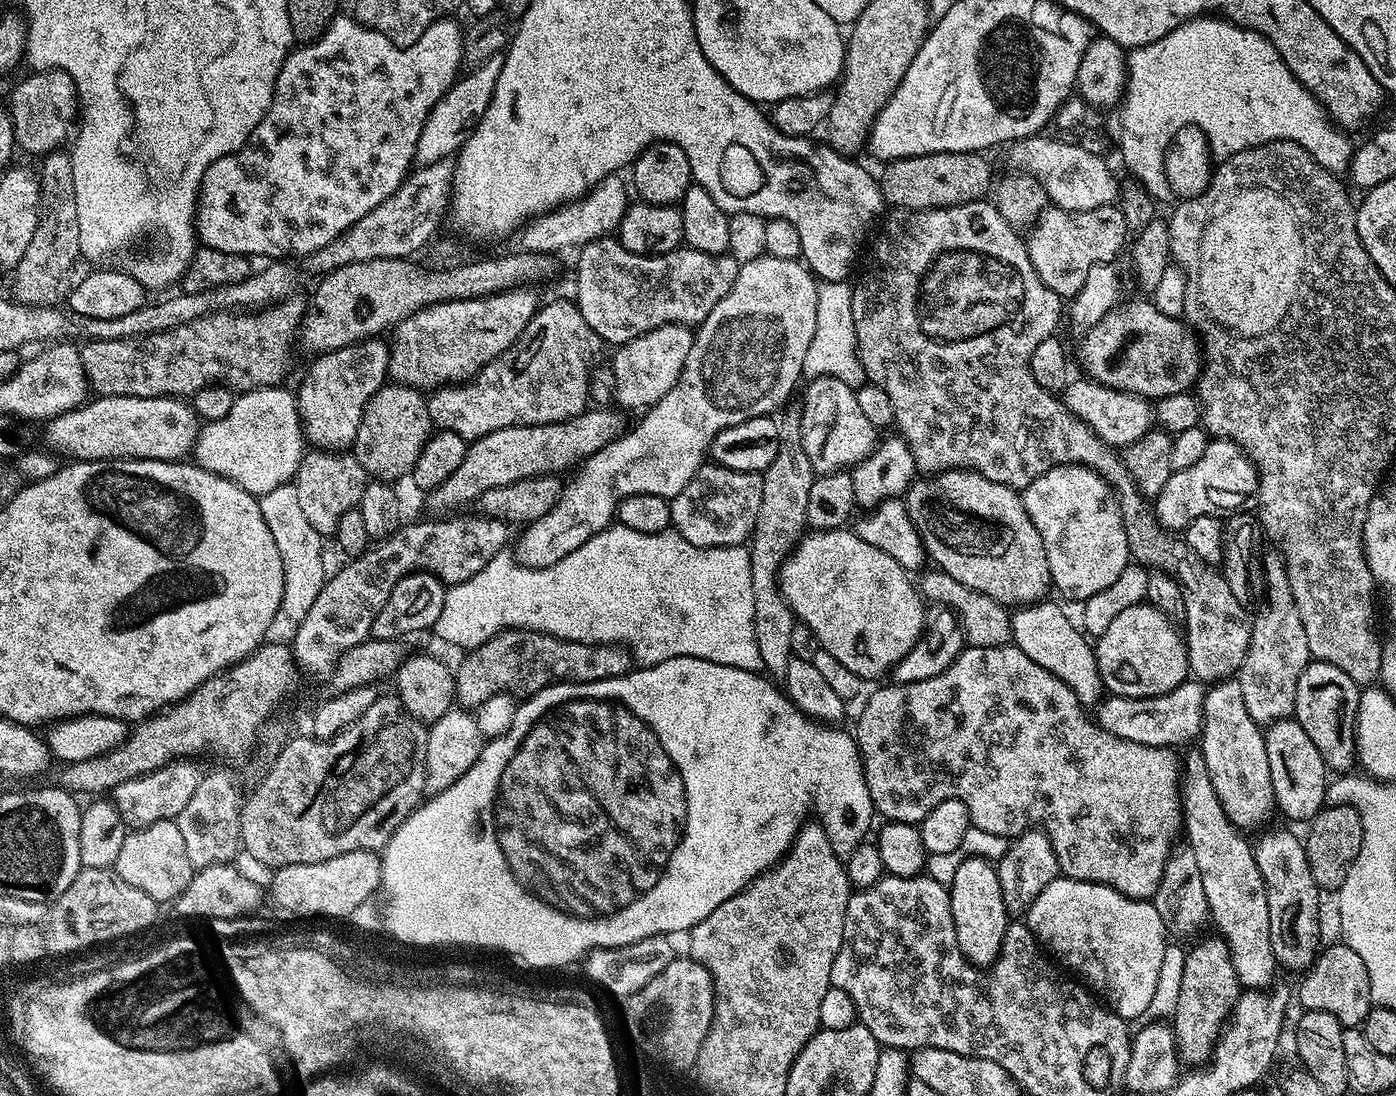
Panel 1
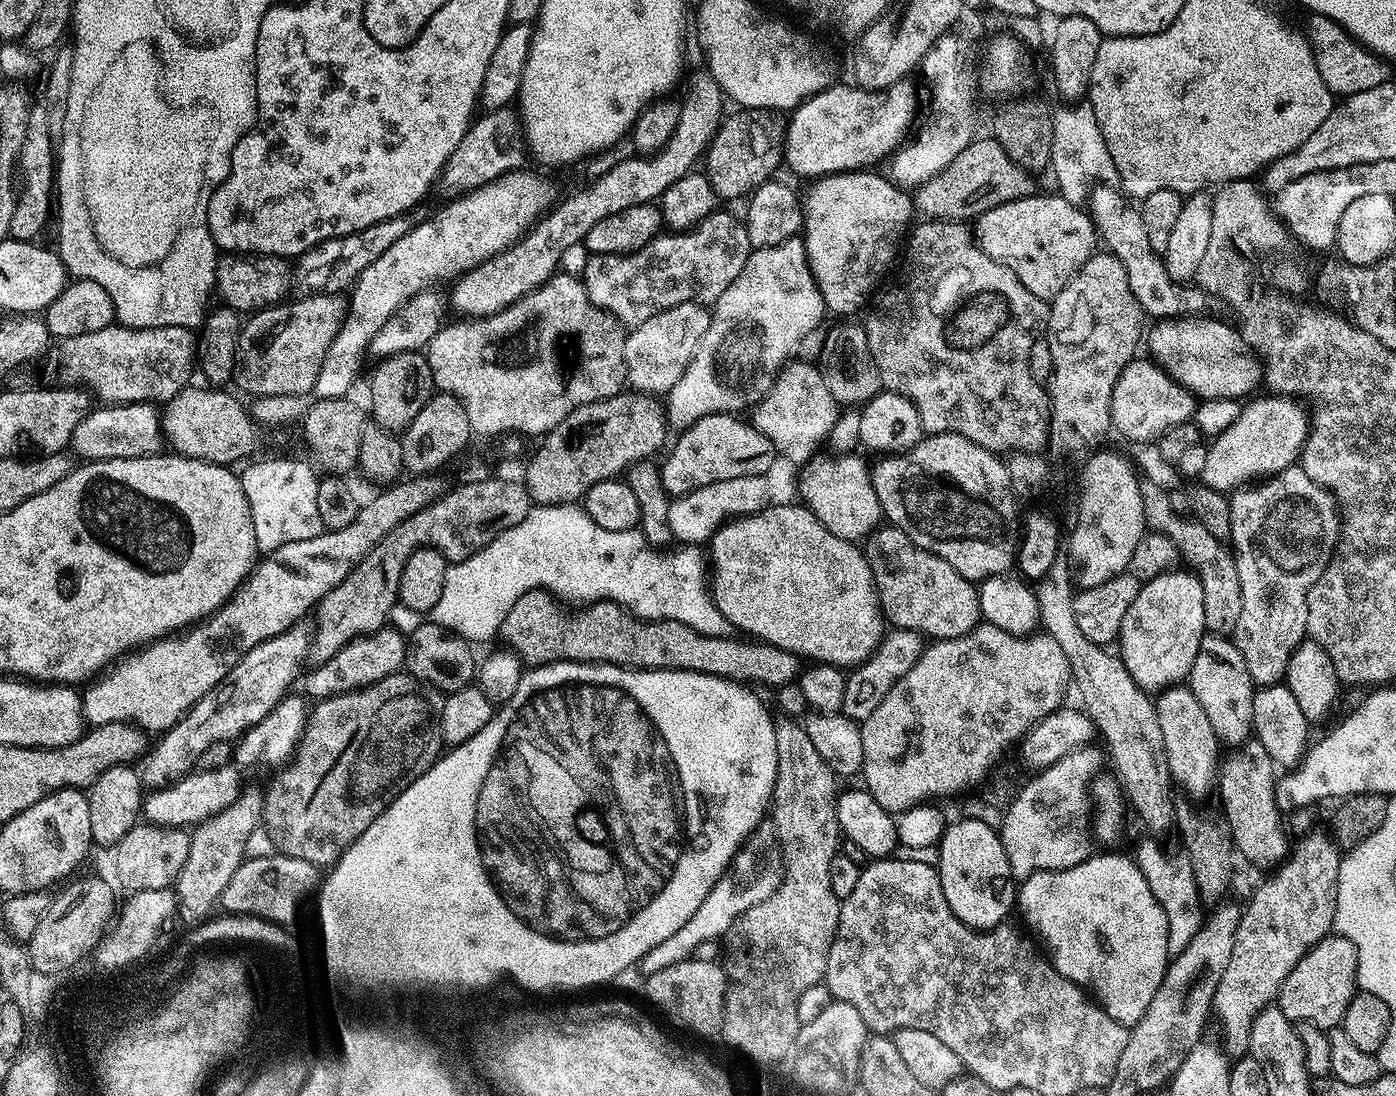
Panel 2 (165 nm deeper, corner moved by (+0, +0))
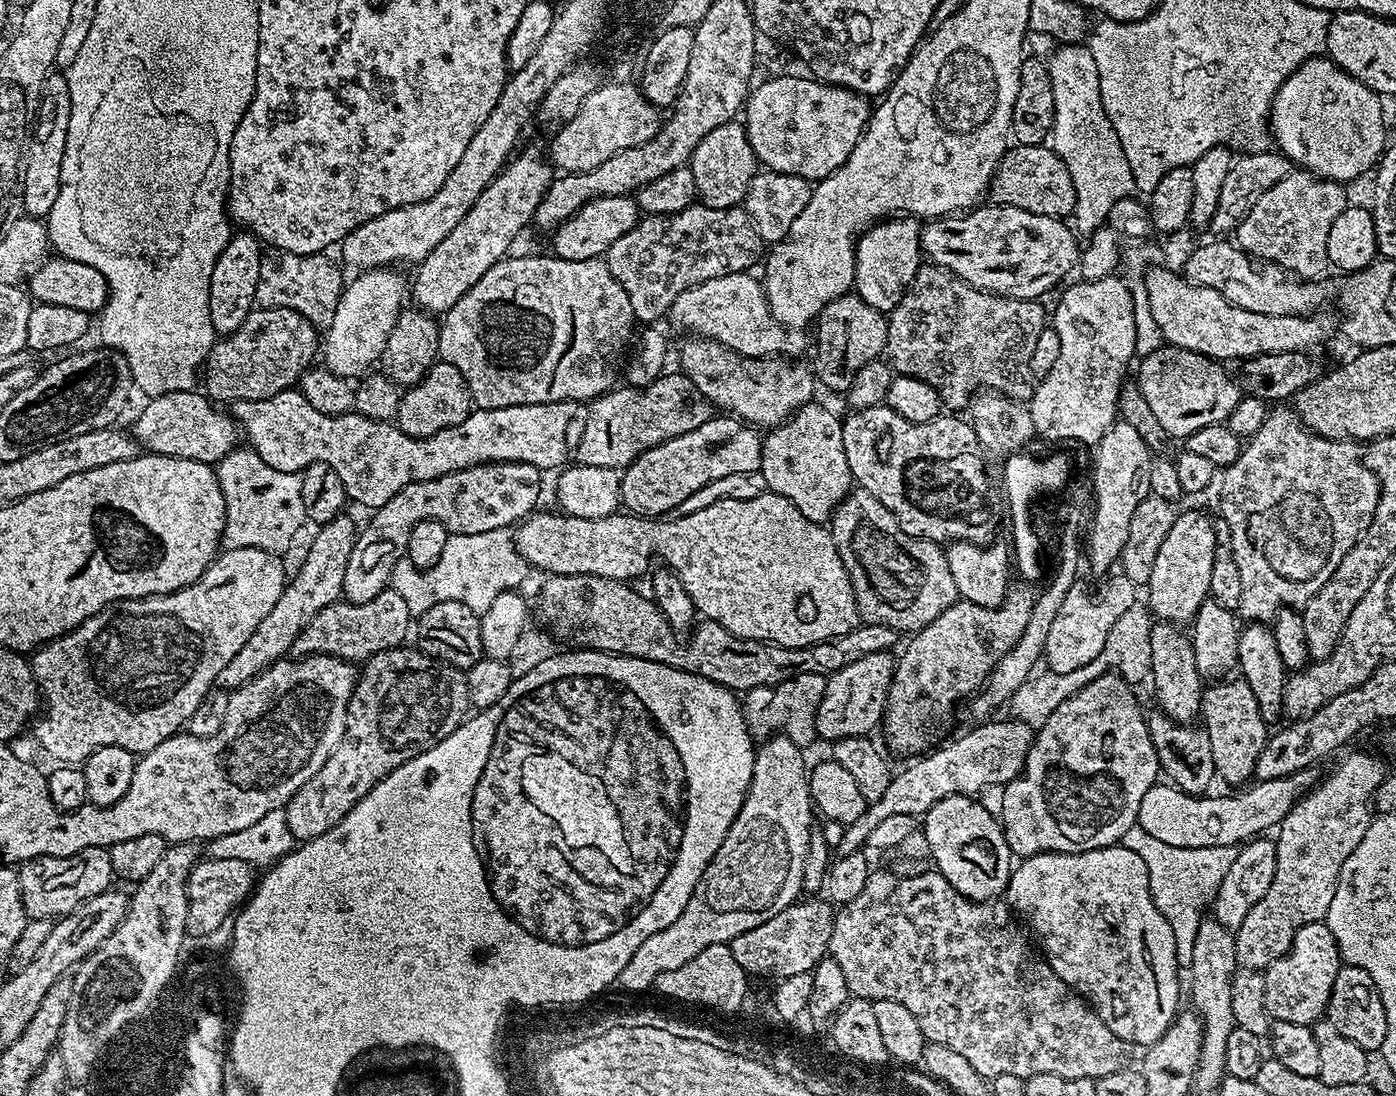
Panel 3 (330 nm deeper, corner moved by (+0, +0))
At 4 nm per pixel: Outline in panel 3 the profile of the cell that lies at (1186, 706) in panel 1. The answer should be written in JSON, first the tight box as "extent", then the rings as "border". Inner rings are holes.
{"extent":[868,719,1033,826],"border":[[[996,719],[977,723],[974,726],[977,728],[962,733],[949,744],[933,747],[927,754],[913,759],[909,768],[902,769],[900,773],[897,771],[882,796],[868,805],[872,810],[872,825],[878,826],[878,822],[891,818],[893,814],[922,818],[930,806],[934,806],[934,802],[942,802],[942,798],[975,797],[986,786],[1006,785],[1018,776],[1024,769],[1032,745],[1033,729],[1020,720]]]}

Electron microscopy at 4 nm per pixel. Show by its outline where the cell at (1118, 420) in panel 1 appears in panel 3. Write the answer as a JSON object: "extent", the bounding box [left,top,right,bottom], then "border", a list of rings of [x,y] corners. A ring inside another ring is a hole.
{"extent":[1139,346,1242,438],"border":[[[1162,346],[1143,357],[1139,363],[1140,389],[1169,438],[1186,438],[1194,434],[1194,430],[1202,430],[1202,426],[1225,423],[1234,406],[1238,406],[1242,395],[1241,385],[1219,360],[1185,348]]]}

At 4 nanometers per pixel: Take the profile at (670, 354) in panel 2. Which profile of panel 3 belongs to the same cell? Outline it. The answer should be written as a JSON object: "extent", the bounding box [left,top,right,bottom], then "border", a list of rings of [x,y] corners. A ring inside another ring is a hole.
{"extent":[670,272,805,358],"border":[[[731,272],[688,288],[682,294],[678,294],[678,298],[671,306],[670,316],[671,319],[676,319],[682,327],[689,328],[689,333],[707,336],[709,340],[716,340],[725,348],[734,350],[743,356],[796,358],[804,348],[803,335],[805,333],[800,330],[789,330],[772,317],[763,283],[757,277],[755,280],[748,272]]]}

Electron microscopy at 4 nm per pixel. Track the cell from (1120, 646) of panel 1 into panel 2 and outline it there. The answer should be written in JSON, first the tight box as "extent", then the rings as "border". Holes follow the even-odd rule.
{"extent":[1118,570,1205,694],"border":[[[1188,570],[1167,572],[1158,578],[1141,583],[1138,598],[1130,602],[1130,610],[1126,610],[1126,618],[1122,618],[1118,637],[1118,645],[1120,644],[1118,655],[1124,661],[1130,678],[1134,678],[1139,688],[1149,694],[1159,694],[1165,688],[1187,681],[1194,666],[1194,658],[1198,658],[1200,643],[1205,634],[1202,582]]]}

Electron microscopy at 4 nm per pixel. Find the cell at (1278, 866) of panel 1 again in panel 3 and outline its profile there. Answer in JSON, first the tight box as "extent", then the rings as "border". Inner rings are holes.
{"extent":[1200,678,1270,786],"border":[[[1220,678],[1209,683],[1200,699],[1202,727],[1210,738],[1210,754],[1214,754],[1216,775],[1228,784],[1244,786],[1253,779],[1258,754],[1266,746],[1270,735],[1269,725],[1258,710],[1254,690],[1246,686],[1243,678]]]}

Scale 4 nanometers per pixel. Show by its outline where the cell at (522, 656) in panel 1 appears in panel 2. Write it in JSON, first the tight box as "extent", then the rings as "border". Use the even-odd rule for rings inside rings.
{"extent":[499,588,798,688],"border":[[[543,588],[530,590],[522,594],[518,602],[514,602],[514,606],[510,606],[500,627],[499,639],[504,639],[508,643],[505,645],[528,666],[574,662],[575,664],[616,664],[619,668],[637,670],[677,668],[683,672],[705,672],[711,676],[725,676],[726,679],[737,682],[761,680],[772,688],[780,688],[783,684],[790,683],[792,679],[793,683],[798,676],[797,656],[773,644],[753,642],[748,638],[732,640],[733,638],[728,636],[703,636],[690,626],[673,620],[639,620],[631,612],[627,612],[623,606],[615,604],[613,600],[597,600],[594,604],[572,611],[576,613],[567,612],[567,610],[572,611],[557,600],[551,592],[546,592]]]}

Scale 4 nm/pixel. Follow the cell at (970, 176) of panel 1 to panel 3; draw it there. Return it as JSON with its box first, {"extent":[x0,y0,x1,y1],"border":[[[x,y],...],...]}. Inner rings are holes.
{"extent":[987,144,1075,218],"border":[[[1016,144],[1005,151],[992,173],[987,195],[993,204],[1018,206],[1030,214],[1068,218],[1075,210],[1074,182],[1066,162],[1044,144]]]}

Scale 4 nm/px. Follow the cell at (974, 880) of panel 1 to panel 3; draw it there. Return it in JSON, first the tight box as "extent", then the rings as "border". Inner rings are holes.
{"extent":[922,796,1014,900],"border":[[[947,796],[942,798],[942,802],[934,802],[934,806],[930,806],[930,810],[922,817],[922,835],[928,843],[927,851],[936,863],[933,864],[935,871],[941,872],[946,882],[950,882],[954,890],[958,890],[958,894],[971,900],[996,900],[1007,893],[1014,857],[999,819],[991,816],[980,805],[979,799],[971,796]]]}

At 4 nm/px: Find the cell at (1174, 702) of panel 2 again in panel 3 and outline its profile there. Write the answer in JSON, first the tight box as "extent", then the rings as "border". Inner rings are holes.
{"extent":[1150,622,1205,724],"border":[[[1167,622],[1153,623],[1150,630],[1150,684],[1156,687],[1156,700],[1159,711],[1165,712],[1172,720],[1186,724],[1201,715],[1200,699],[1204,696],[1205,685],[1194,662],[1192,637],[1183,627]]]}

